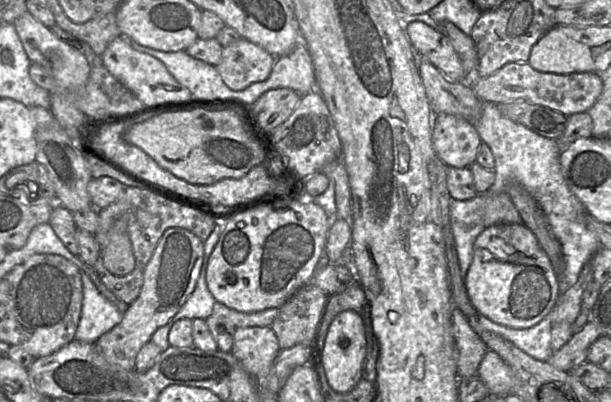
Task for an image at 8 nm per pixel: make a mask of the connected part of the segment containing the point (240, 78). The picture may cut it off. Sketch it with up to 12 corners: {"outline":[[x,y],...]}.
{"outline":[[241,38],[216,69],[241,91],[267,79],[276,57]]}

